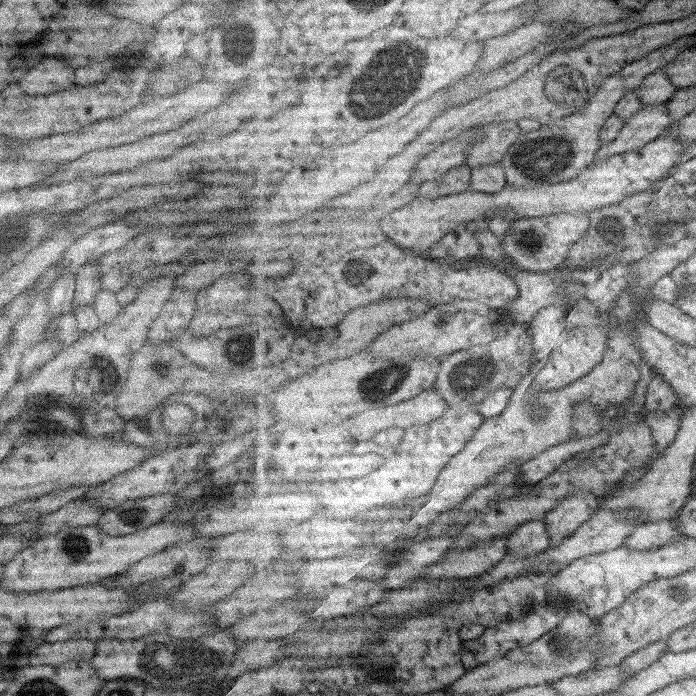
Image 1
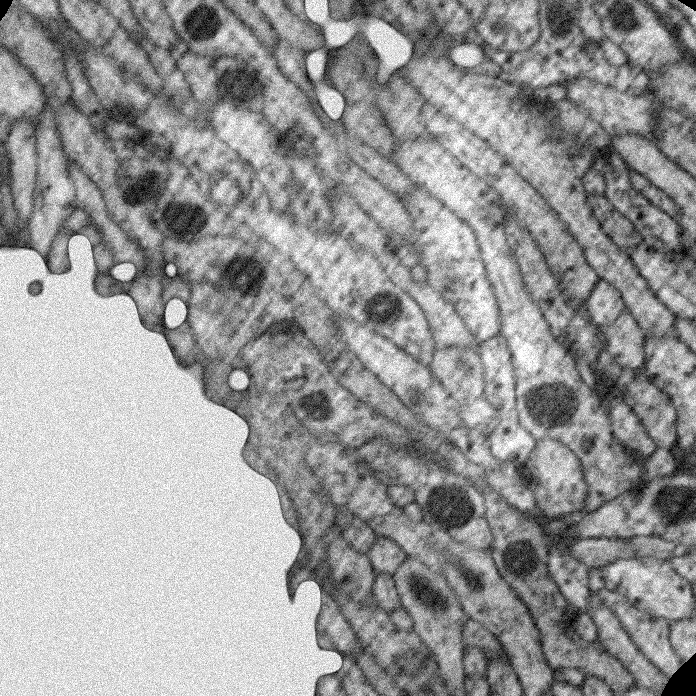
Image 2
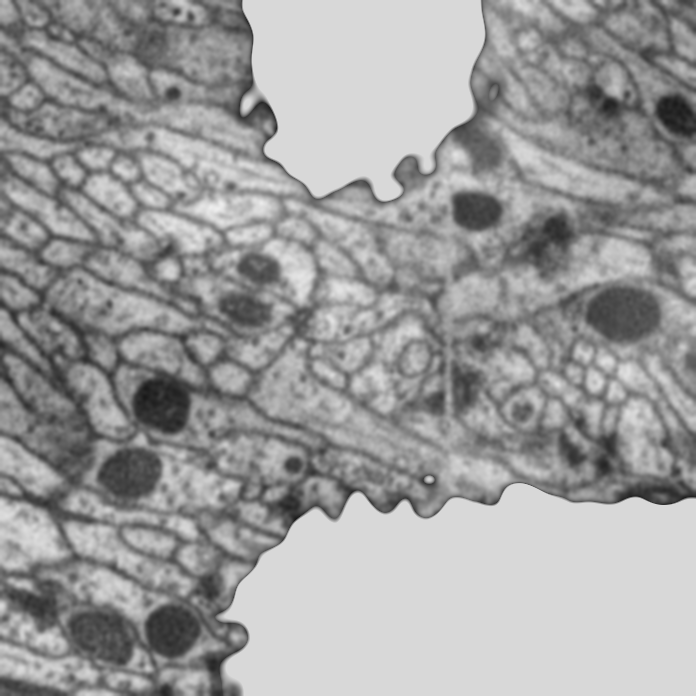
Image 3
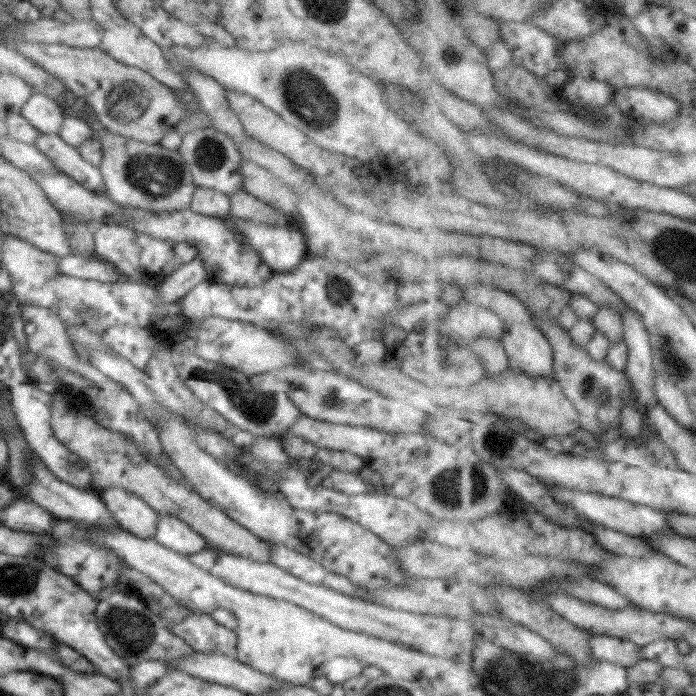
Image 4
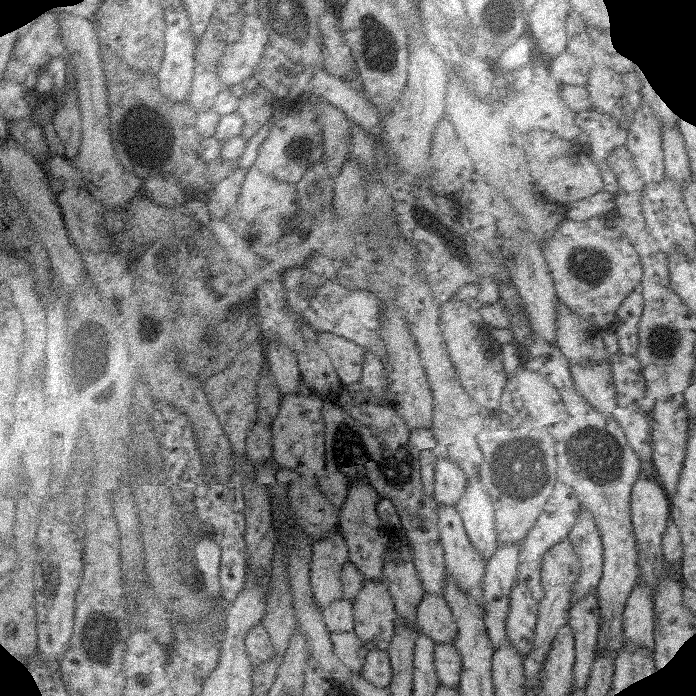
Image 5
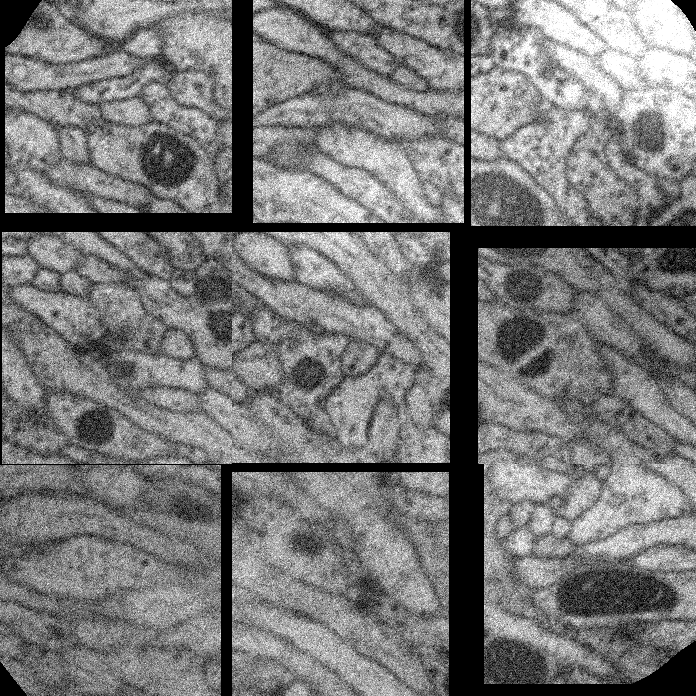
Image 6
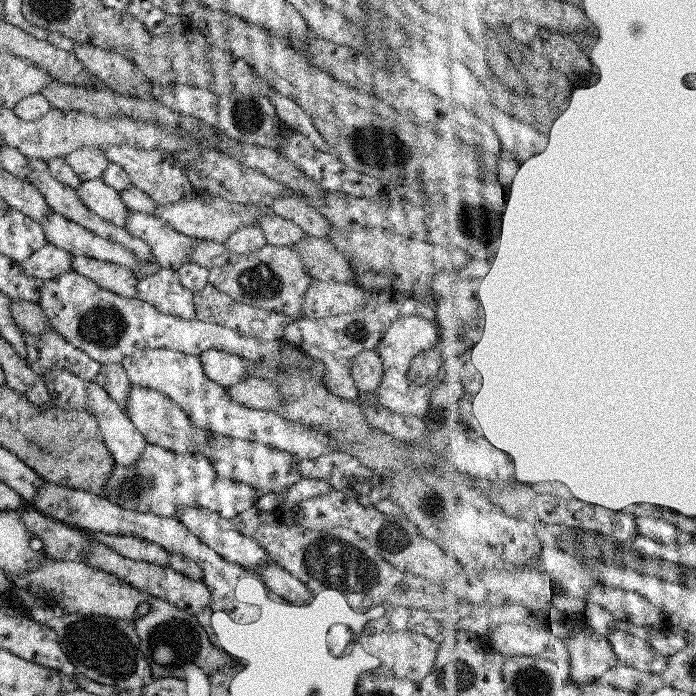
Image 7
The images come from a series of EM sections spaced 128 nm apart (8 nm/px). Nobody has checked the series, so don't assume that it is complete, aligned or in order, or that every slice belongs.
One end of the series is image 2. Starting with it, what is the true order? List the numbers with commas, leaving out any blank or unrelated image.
2, 1, 4, 6, 7, 3, 5

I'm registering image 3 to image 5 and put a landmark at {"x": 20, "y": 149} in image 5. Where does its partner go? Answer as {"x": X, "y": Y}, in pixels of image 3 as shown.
{"x": 689, "y": 206}

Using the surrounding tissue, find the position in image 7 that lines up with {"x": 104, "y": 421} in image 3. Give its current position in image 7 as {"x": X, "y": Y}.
{"x": 106, "y": 435}

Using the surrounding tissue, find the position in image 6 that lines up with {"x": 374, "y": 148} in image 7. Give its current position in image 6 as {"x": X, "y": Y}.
{"x": 185, "y": 503}

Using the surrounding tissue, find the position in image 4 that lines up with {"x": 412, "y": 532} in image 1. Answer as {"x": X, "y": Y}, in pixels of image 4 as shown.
{"x": 286, "y": 518}

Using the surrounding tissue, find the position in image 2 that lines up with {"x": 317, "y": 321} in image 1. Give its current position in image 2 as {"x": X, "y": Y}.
{"x": 304, "y": 336}

